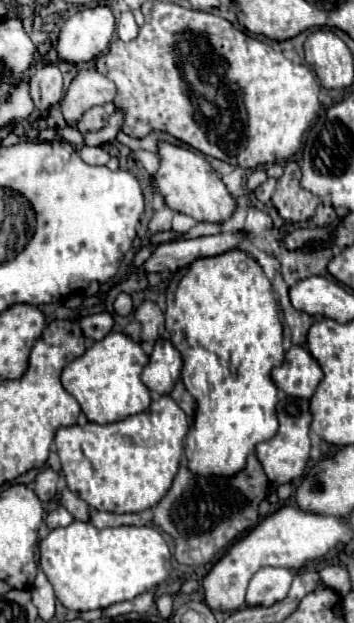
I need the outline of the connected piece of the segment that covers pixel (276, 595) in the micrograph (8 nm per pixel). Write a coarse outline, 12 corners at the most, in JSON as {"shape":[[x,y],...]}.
{"shape":[[263,567],[245,603],[271,607],[287,597],[291,569]]}

